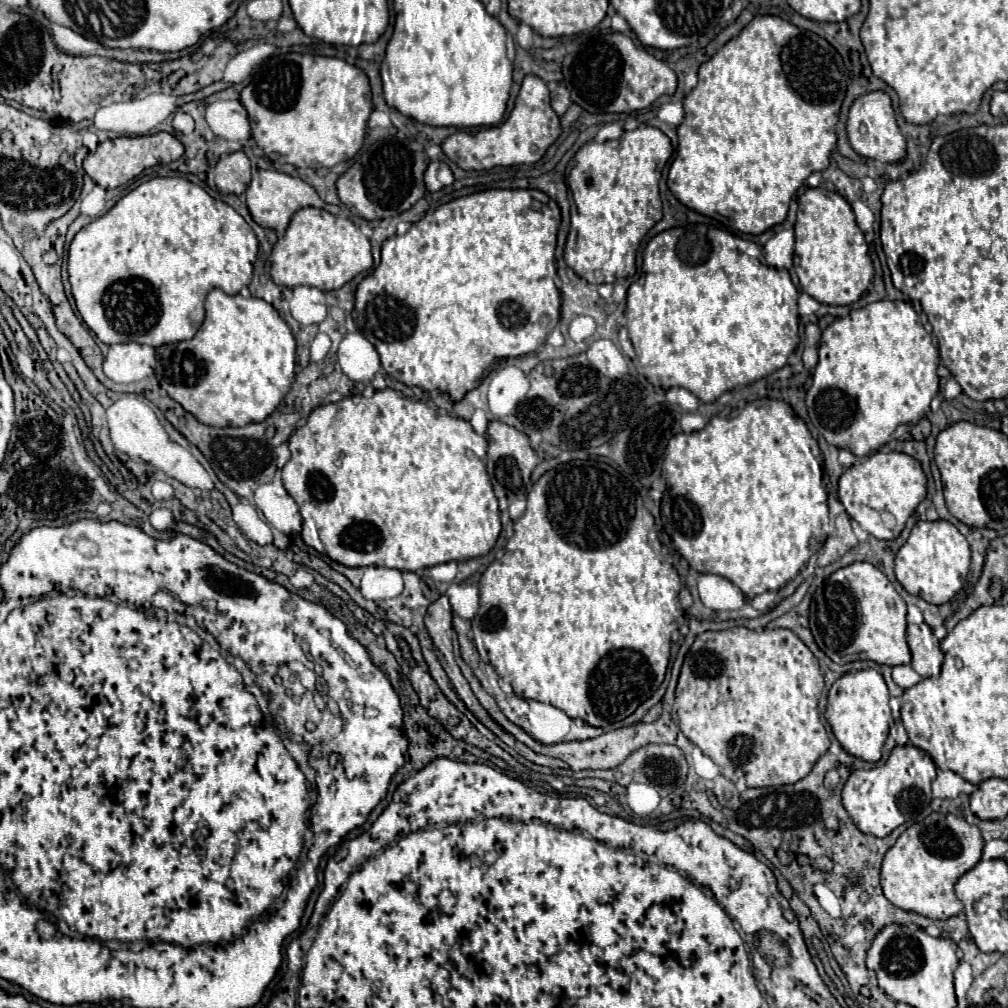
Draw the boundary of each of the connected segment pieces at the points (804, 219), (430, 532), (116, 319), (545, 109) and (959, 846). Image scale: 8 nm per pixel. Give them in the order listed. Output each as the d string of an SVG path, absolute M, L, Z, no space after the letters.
M808 188L798 198L798 220L794 226L794 272L802 292L820 304L844 306L856 302L868 288L874 266L868 256L868 244L856 224L854 212L846 198L824 188Z
M376 390L370 398L346 396L338 404L326 404L312 410L306 420L306 426L298 428L288 444L292 456L281 469L281 478L288 494L296 500L302 514L302 540L321 554L330 556L334 562L340 562L350 568L364 566L386 566L402 572L416 572L420 568L444 564L444 562L462 562L470 558L478 558L488 554L500 534L500 510L498 500L494 496L488 472L486 472L486 453L488 442L482 435L476 434L472 426L462 418L450 418L446 412L440 411L433 401L416 401L404 396L396 390Z
M172 176L172 178L152 178L144 184L140 184L138 188L134 188L132 192L128 192L124 198L120 198L116 202L114 208L110 208L104 216L100 216L98 220L86 224L72 240L70 250L68 250L68 280L72 286L72 296L76 302L76 308L84 320L84 324L96 334L96 338L108 346L112 344L122 344L122 342L138 342L138 344L148 344L148 346L164 346L170 342L182 342L182 340L190 340L202 320L204 320L204 298L210 290L220 288L226 294L238 294L242 286L248 286L252 280L252 268L258 256L258 238L254 234L254 230L246 224L246 220L226 202L212 198L204 188L200 188L198 184L192 184L188 178L182 176Z
M528 74L522 82L516 106L510 112L508 120L498 126L482 128L476 134L456 132L442 142L442 152L464 170L488 170L494 166L516 166L516 164L534 164L562 134L560 118L550 106L550 92L542 78Z
M934 812L926 820L916 822L908 826L896 840L896 844L886 852L880 868L880 878L882 878L882 890L884 896L902 910L916 912L920 916L932 918L932 920L948 920L956 914L962 912L962 902L954 894L954 886L962 874L966 874L970 868L974 868L980 862L982 856L982 846L984 840L980 836L980 830L972 824L968 824L962 816L956 814L942 814Z

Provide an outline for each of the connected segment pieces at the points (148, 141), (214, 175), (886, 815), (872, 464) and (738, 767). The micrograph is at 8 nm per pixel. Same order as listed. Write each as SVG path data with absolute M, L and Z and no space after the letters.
M158 132L152 136L122 136L114 140L104 140L98 144L98 150L88 154L84 160L86 174L102 188L116 188L138 176L142 170L156 166L156 164L168 164L172 160L178 160L184 154L184 146L166 132Z
M244 152L226 154L207 172L206 183L221 195L242 194L250 184L250 160Z
M896 746L890 752L886 764L876 766L872 770L854 770L842 790L842 802L854 824L864 832L878 838L888 836L894 828L906 824L914 816L918 816L932 800L930 782L936 776L936 766L930 756L912 746Z
M874 452L860 464L850 466L838 480L838 498L846 514L878 540L894 540L906 520L926 498L926 476L918 460L902 452Z
M736 626L722 632L704 632L696 636L684 658L672 718L682 734L722 768L724 778L732 782L744 778L748 788L784 786L808 776L816 760L830 746L818 714L822 688L824 678L816 656L788 628L756 632Z

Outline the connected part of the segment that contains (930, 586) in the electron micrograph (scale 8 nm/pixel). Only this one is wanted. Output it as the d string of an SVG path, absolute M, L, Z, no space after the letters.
M944 520L916 522L910 538L896 554L896 578L908 594L916 594L930 604L946 604L964 586L970 570L970 546L954 524Z

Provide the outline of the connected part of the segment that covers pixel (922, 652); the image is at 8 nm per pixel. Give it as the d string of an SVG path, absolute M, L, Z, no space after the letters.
M910 624L908 626L908 646L912 652L912 668L922 678L936 678L944 654L940 650L940 640L932 634L928 624Z

